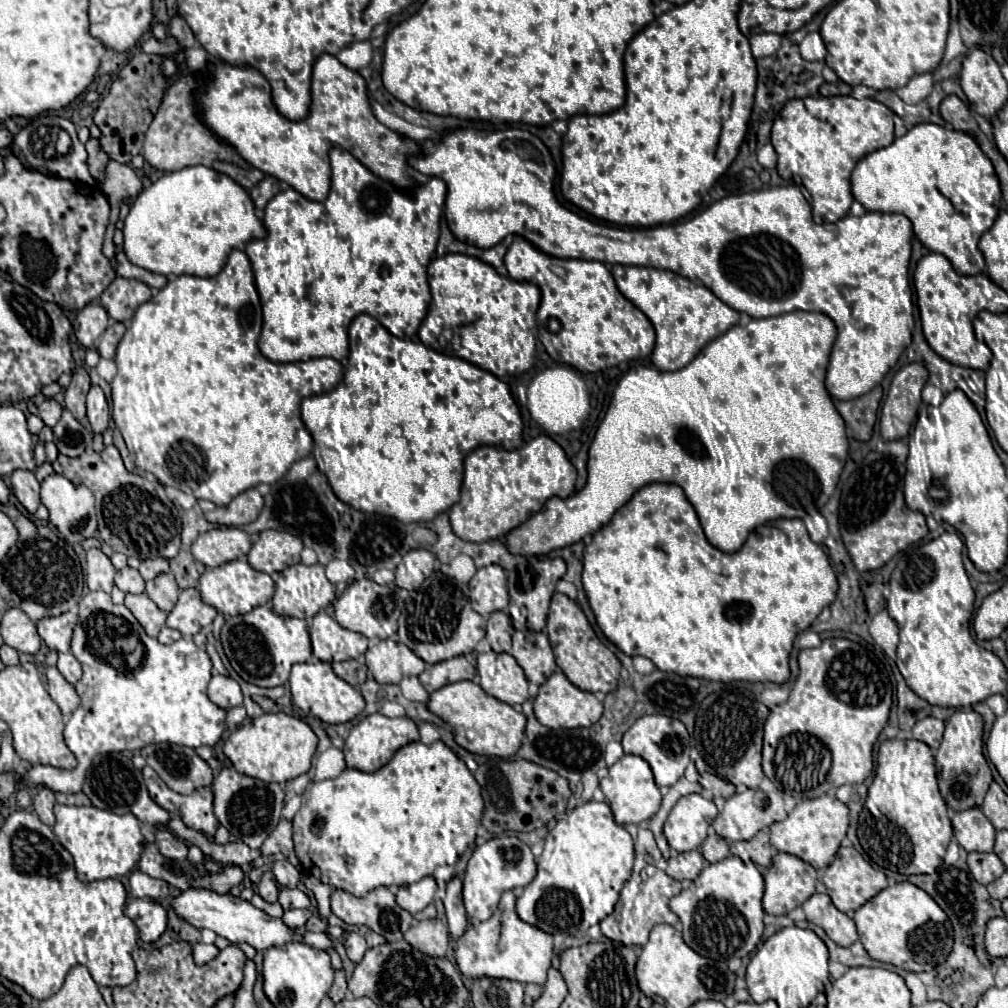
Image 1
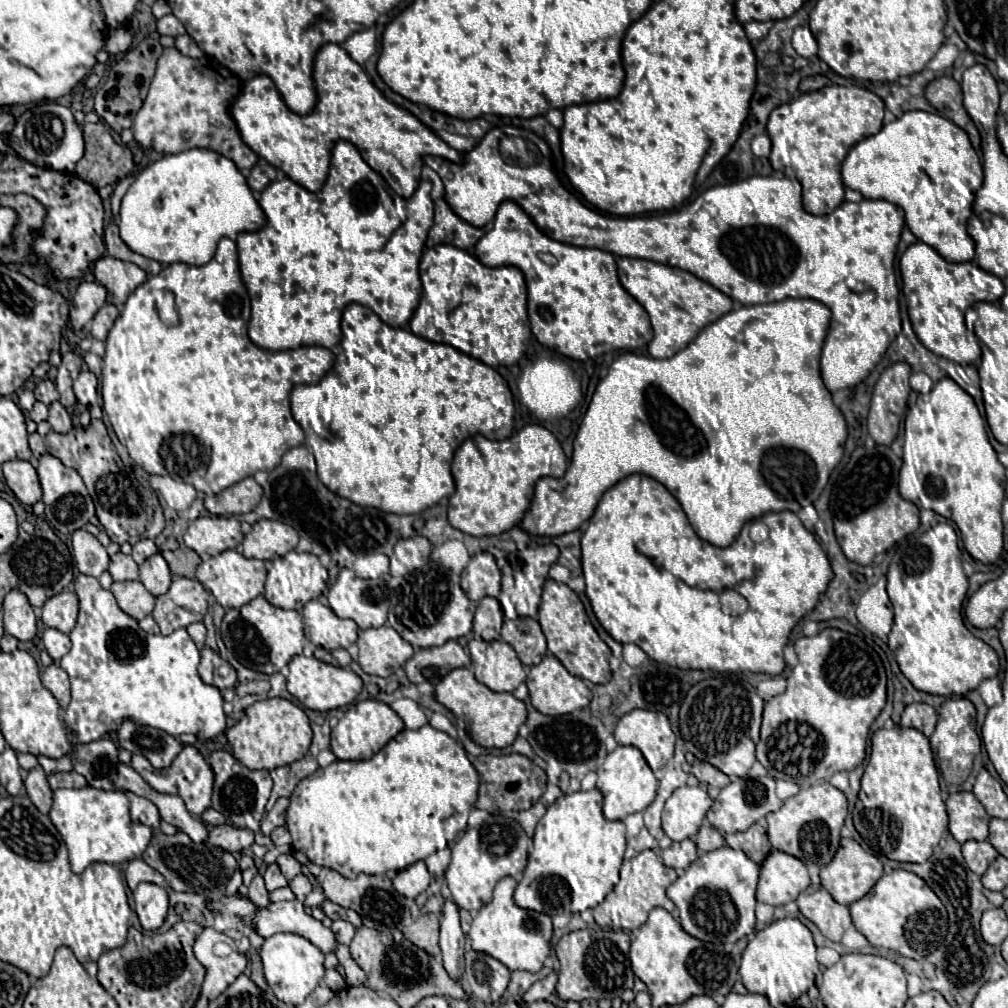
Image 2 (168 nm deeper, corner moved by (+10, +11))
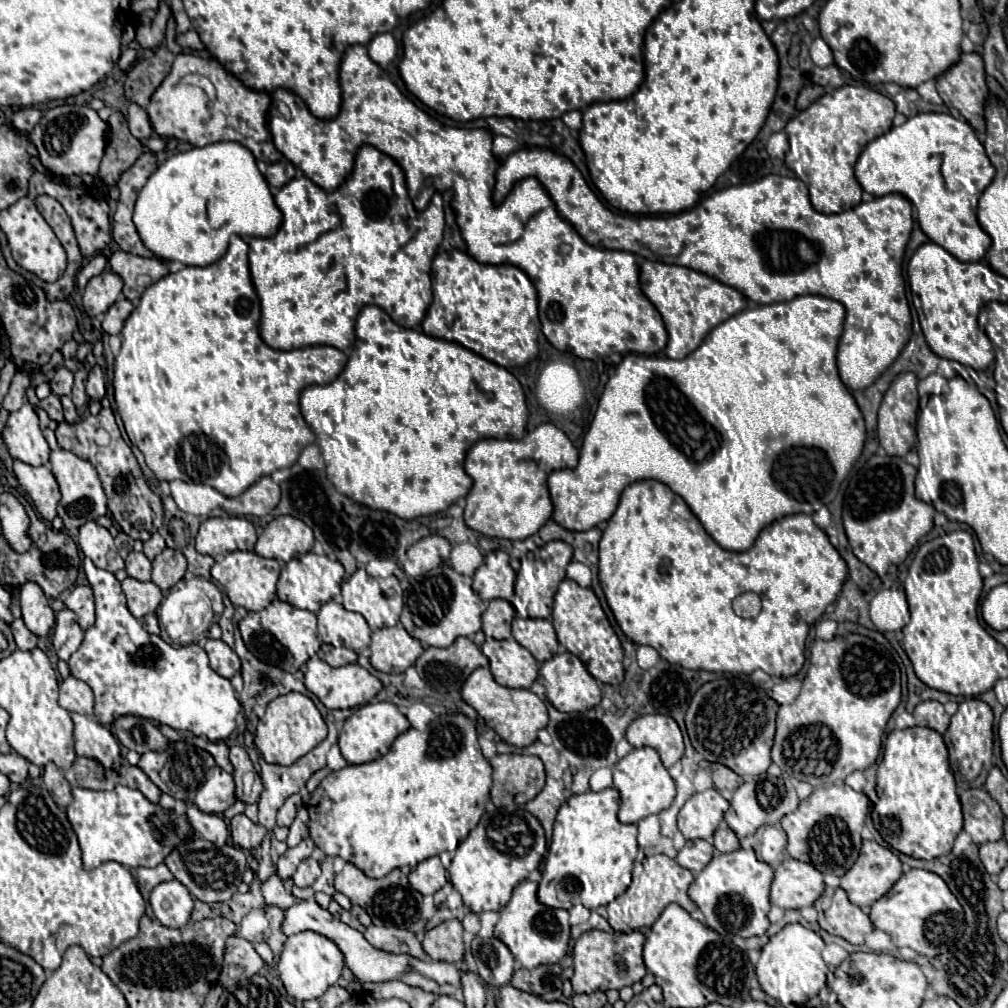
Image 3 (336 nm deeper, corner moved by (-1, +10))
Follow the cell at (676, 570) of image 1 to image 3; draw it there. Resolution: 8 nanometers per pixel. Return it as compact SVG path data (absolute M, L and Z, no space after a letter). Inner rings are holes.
M636 481L636 483L628 485L624 489L622 497L620 497L620 503L618 503L616 513L610 517L608 527L606 527L606 531L604 531L602 539L600 539L600 583L602 583L606 601L610 605L610 609L612 609L612 613L614 613L620 629L624 631L624 635L632 643L636 643L636 645L650 645L650 647L654 647L660 653L662 659L666 659L670 663L676 663L676 665L682 665L686 669L694 669L694 671L700 671L702 669L702 671L716 673L746 675L752 681L751 674L756 670L762 670L768 674L768 679L760 680L760 688L762 687L769 697L771 697L774 685L780 682L781 679L785 679L782 677L792 677L792 675L796 675L802 669L802 665L804 665L804 643L806 643L810 625L824 613L824 609L832 601L836 601L846 575L848 575L846 561L838 555L838 551L834 549L834 545L828 541L828 535L818 525L814 525L814 521L812 521L810 515L798 513L798 515L782 517L782 519L774 521L772 525L764 527L762 533L758 535L756 543L748 551L734 553L734 551L722 549L716 541L712 541L712 537L704 531L704 527L694 517L694 513L688 509L688 505L684 503L684 499L680 495L676 495L670 487L666 487L664 483L660 483L660 481ZM746 591L752 591L752 593L756 593L756 595L762 597L762 611L760 611L760 615L756 619L742 619L742 617L738 617L732 611L734 597L738 597L738 595L742 595Z

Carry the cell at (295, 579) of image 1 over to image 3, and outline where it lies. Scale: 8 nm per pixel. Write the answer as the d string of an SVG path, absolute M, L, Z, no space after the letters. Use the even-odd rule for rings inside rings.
M306 553L302 557L294 557L286 563L278 579L278 597L298 609L308 609L316 613L326 601L340 595L340 583L344 577L344 567L340 561L332 561L326 555Z

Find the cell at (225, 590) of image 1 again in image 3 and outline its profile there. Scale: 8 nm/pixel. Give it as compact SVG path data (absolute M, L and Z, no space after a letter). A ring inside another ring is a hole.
M232 551L222 561L214 563L212 577L224 587L234 607L244 607L246 611L262 611L276 597L276 581L280 575L280 563L276 559L266 559L254 551Z

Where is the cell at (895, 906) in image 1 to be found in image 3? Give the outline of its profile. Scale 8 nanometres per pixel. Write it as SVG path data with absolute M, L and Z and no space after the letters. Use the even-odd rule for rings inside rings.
M910 869L904 873L890 893L872 905L870 919L876 929L882 929L892 937L894 945L910 947L924 957L938 957L940 953L946 953L950 945L962 937L966 927L962 905L944 879L924 869Z

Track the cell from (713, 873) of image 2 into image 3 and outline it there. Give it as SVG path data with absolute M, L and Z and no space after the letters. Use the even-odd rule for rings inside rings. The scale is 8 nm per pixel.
M738 849L732 853L716 855L696 875L694 883L688 889L688 895L704 913L706 925L718 931L720 935L738 935L738 937L764 935L770 925L768 893L772 877L774 869L768 863L758 861L752 849Z

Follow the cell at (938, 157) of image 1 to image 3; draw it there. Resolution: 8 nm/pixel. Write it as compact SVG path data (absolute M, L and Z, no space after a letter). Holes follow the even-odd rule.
M920 113L910 117L904 125L892 127L888 133L866 145L856 161L856 179L862 189L874 197L888 193L906 195L918 213L922 231L961 262L980 261L986 255L992 239L988 233L984 233L976 219L976 205L982 191L994 179L994 167L984 151L984 145L978 141L974 129L966 121L954 119L946 113Z

